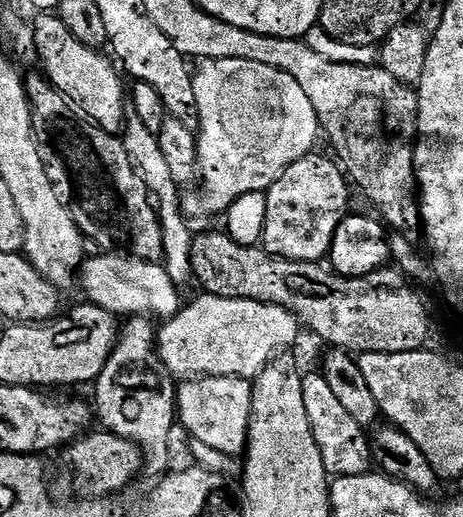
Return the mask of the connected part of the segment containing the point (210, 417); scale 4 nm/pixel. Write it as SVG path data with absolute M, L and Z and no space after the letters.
M205 377L180 383L177 392L179 422L195 438L223 453L236 455L247 444L252 383L245 378Z

